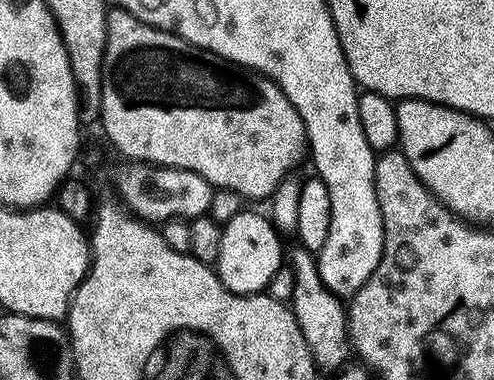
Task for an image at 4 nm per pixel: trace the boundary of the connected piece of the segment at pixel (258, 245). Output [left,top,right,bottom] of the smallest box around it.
[214,212,282,293]

